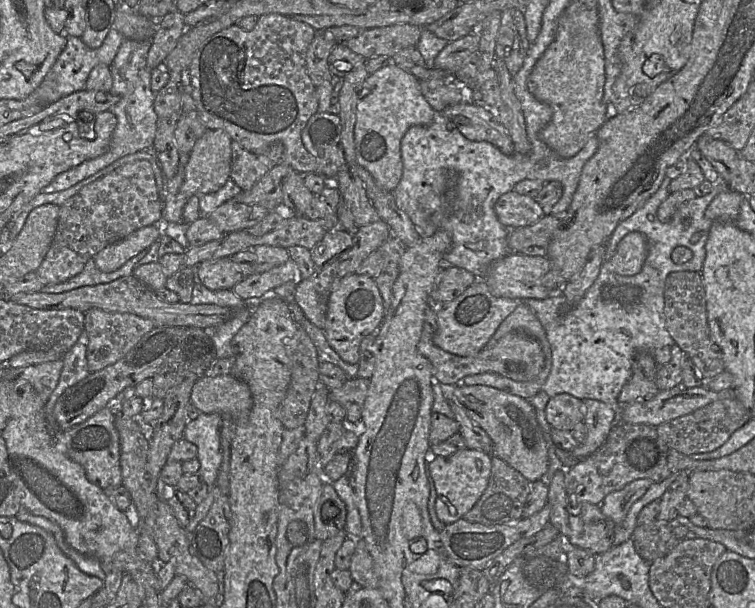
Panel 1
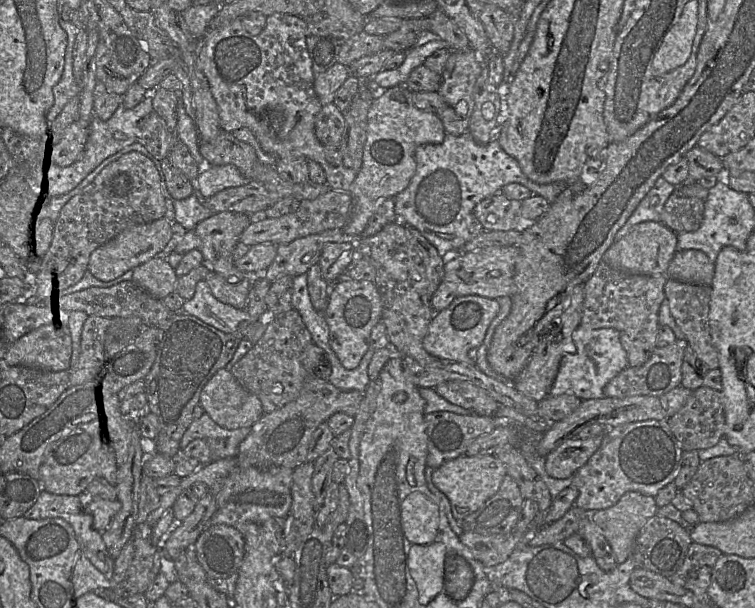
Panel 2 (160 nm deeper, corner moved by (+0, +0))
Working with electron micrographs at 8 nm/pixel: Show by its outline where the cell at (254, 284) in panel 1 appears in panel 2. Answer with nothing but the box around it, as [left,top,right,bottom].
[254,229,350,282]

